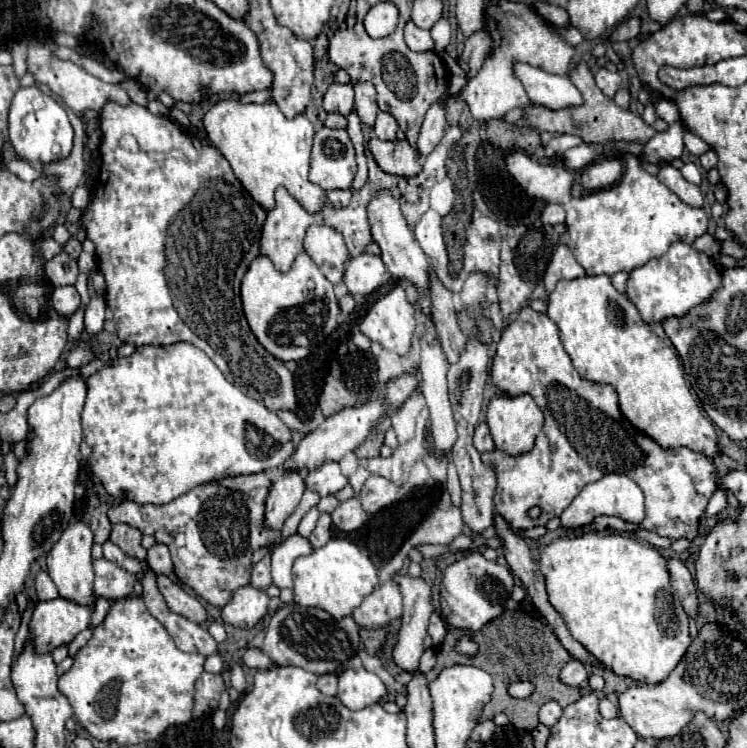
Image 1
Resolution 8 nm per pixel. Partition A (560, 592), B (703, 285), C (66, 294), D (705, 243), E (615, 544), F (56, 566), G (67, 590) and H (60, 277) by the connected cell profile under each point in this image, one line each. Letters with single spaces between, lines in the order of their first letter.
A E
B
C
D
F G
H

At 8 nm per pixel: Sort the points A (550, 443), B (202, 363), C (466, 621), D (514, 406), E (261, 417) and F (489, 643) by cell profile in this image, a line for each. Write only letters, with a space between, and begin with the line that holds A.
A
B E
C
D
F

